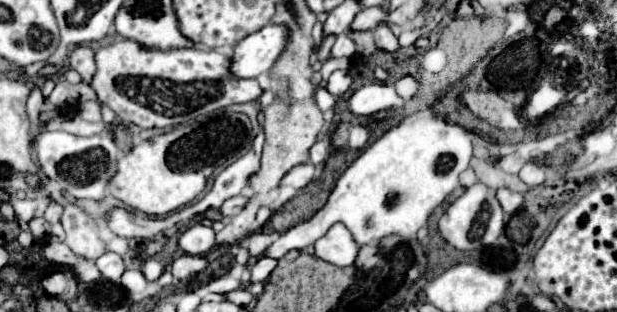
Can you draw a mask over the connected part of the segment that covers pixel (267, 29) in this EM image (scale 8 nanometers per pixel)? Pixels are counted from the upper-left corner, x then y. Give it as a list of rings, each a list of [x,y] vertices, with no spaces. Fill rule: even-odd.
[[[264,26],[262,30],[242,38],[232,52],[230,72],[236,78],[256,78],[268,72],[288,42],[284,26]]]

